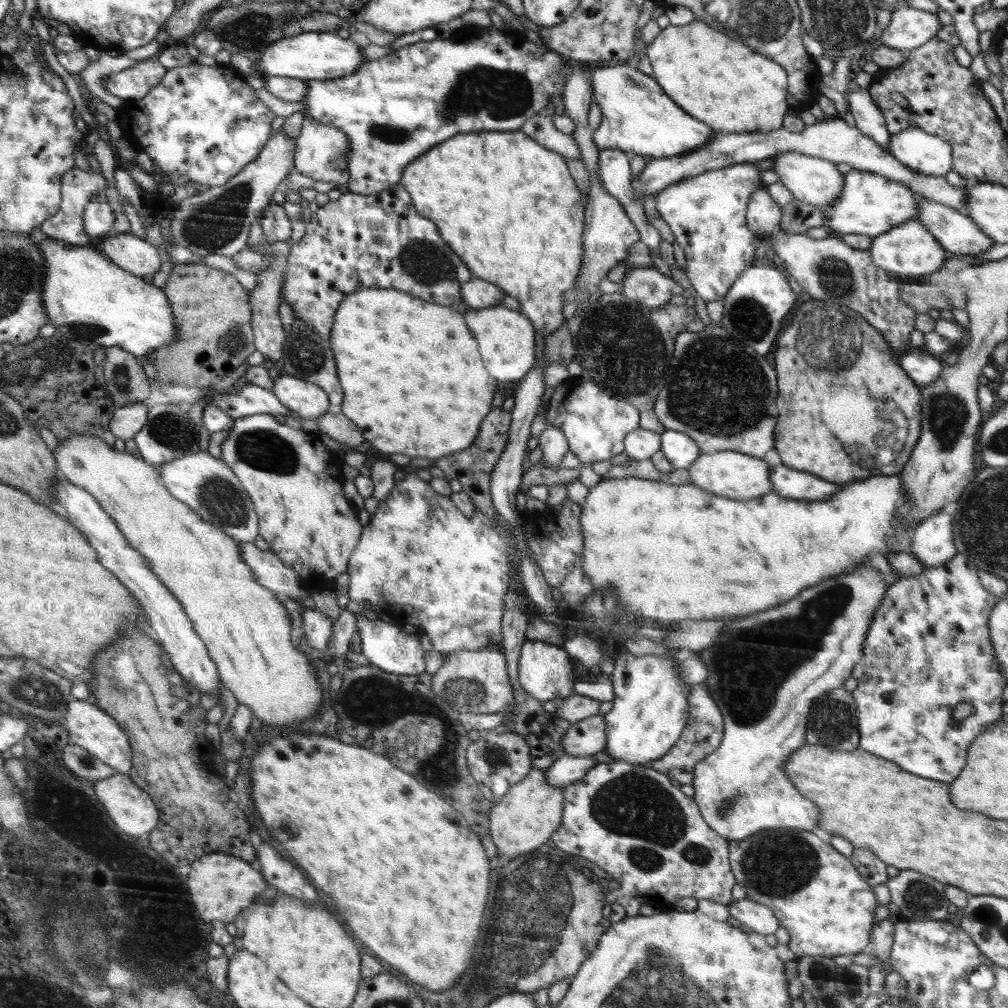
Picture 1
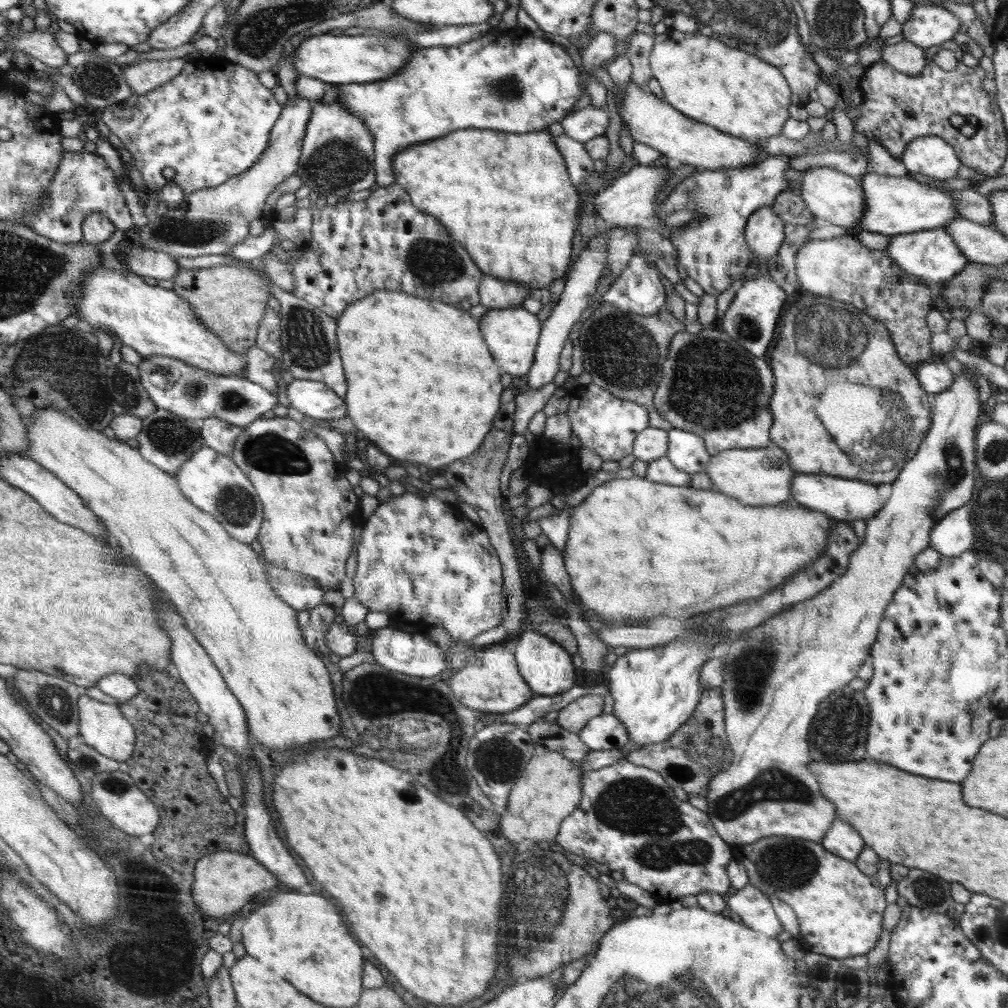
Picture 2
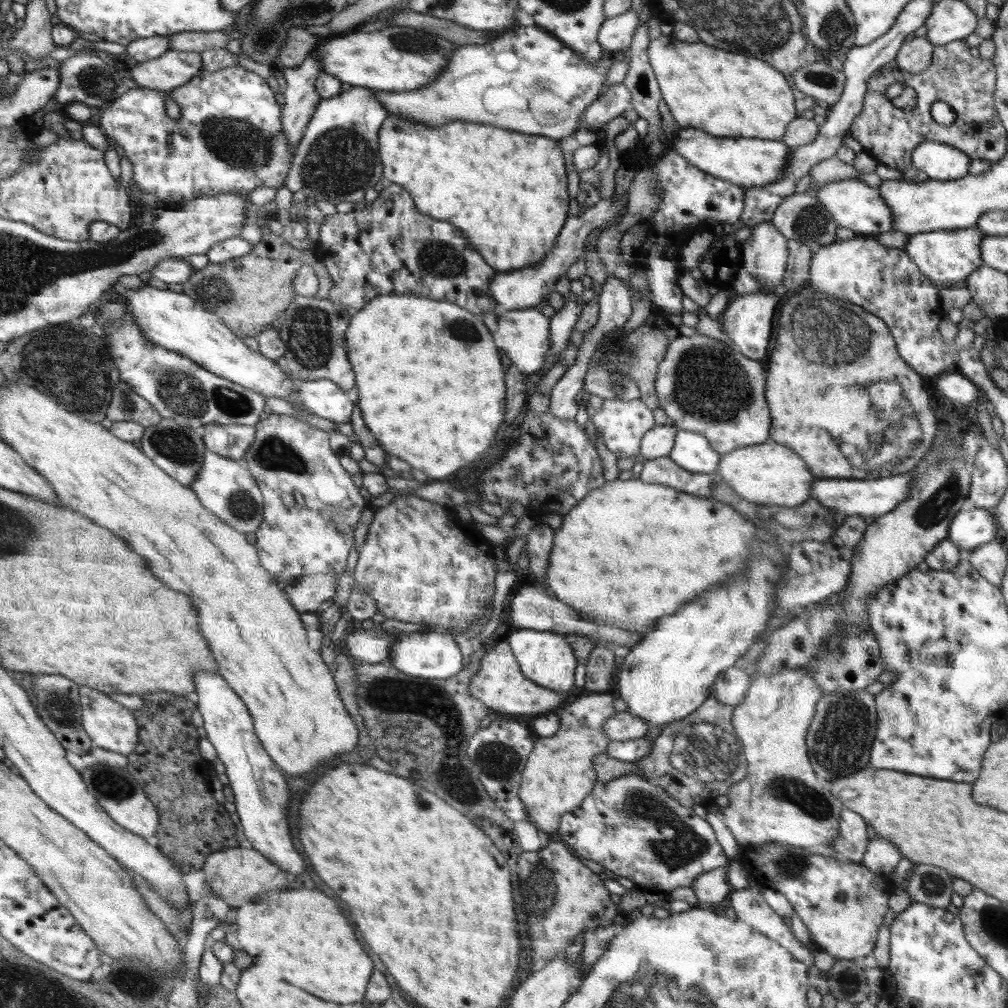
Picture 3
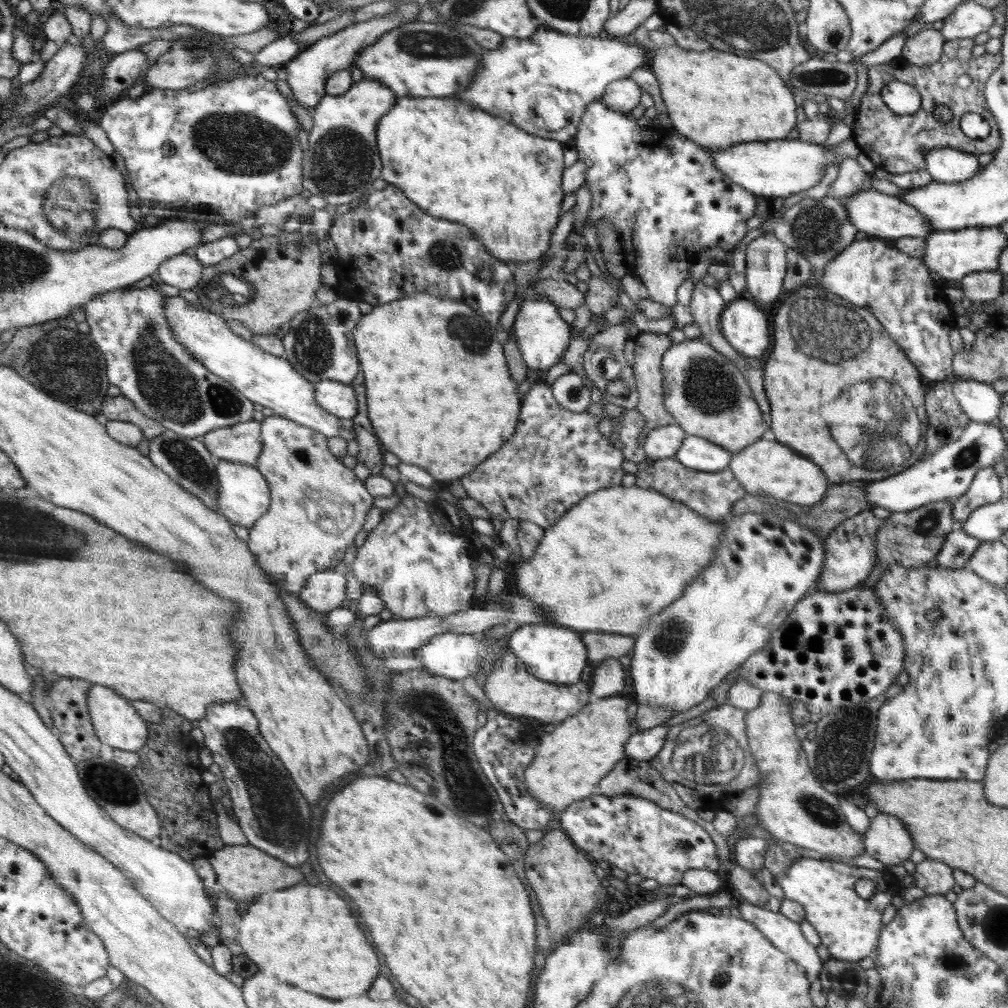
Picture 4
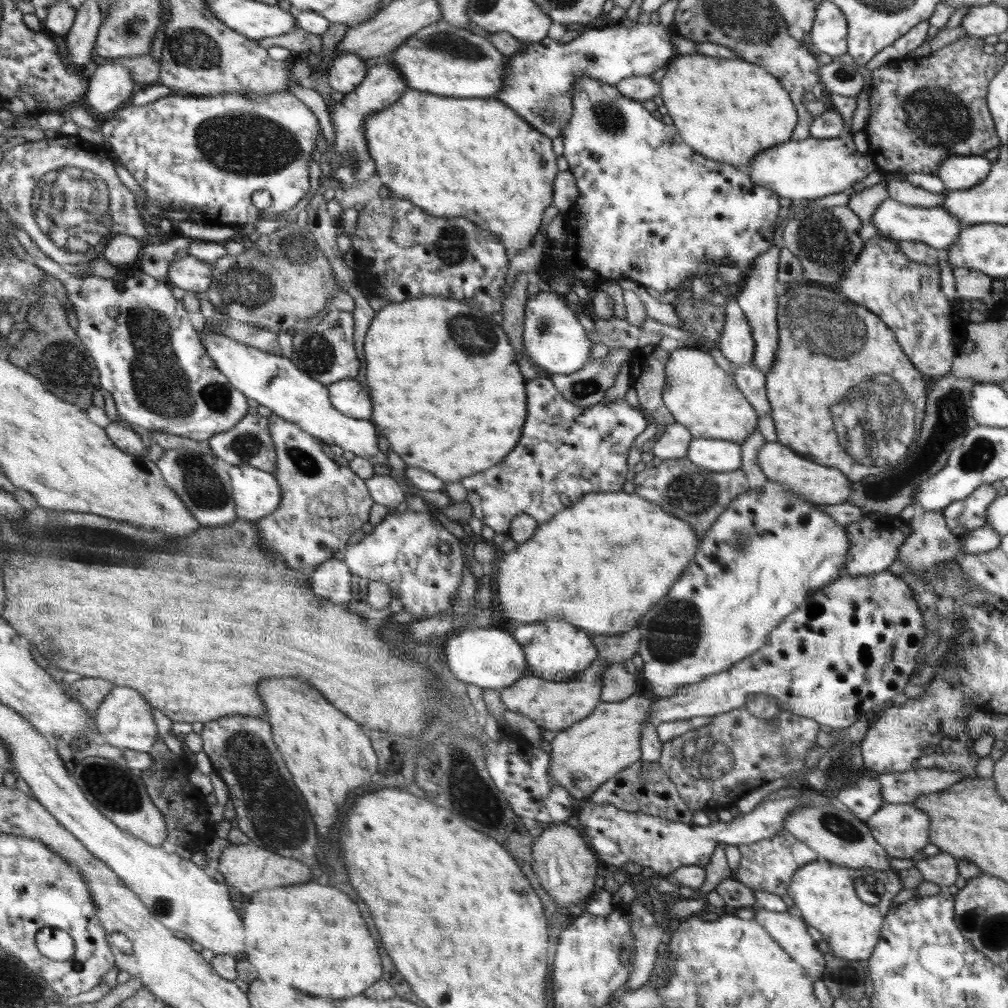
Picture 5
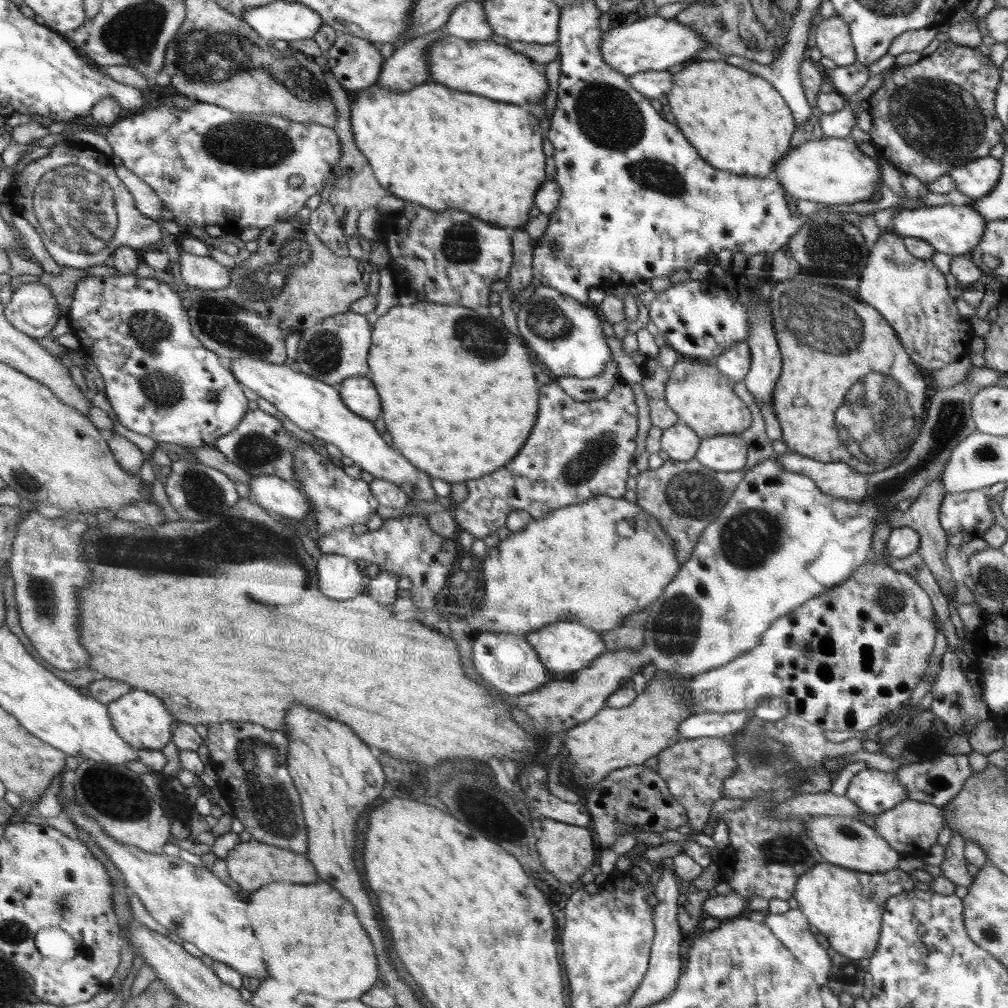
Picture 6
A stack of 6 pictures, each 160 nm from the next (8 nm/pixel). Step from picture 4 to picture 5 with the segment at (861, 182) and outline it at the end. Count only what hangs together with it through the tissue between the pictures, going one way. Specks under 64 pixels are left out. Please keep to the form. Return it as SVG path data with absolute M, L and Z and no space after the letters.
M886 181L876 185L864 188L862 191L855 193L850 188L845 191L848 196L848 206L864 221L871 222L871 216L874 214L879 204L889 198Z

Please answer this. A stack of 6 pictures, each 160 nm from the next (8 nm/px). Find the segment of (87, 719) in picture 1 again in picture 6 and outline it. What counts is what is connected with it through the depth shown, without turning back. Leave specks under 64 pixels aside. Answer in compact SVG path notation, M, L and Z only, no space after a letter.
M132 689L130 693L106 704L115 729L127 740L128 744L136 749L160 750L170 738L170 724L174 722L174 714L171 714L166 703L147 690Z

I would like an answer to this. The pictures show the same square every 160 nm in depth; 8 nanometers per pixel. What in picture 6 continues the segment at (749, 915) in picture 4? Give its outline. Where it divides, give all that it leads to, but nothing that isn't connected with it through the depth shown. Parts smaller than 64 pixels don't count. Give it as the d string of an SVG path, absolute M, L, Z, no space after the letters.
M790 909L784 914L767 913L764 920L766 926L775 933L776 938L792 952L792 955L811 974L815 975L815 982L821 987L827 985L832 960L826 954L816 938L810 932L807 918L798 909Z

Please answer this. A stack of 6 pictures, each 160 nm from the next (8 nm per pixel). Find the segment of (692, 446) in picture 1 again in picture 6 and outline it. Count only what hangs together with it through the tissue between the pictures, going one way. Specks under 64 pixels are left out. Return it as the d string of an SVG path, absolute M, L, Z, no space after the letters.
M740 434L708 437L702 440L695 459L718 472L743 471L747 446Z

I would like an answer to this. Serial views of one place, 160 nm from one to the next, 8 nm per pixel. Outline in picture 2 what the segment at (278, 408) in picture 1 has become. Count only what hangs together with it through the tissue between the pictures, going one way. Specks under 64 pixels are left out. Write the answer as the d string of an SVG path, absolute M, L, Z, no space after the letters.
M142 356L142 358L143 361L136 366L139 370L140 382L143 383L150 400L154 402L158 409L172 411L178 416L200 420L214 416L236 426L247 427L252 422L260 419L260 414L266 414L268 410L272 410L278 404L276 394L268 392L266 388L260 388L260 384L254 383L247 378L230 375L219 376L170 356Z

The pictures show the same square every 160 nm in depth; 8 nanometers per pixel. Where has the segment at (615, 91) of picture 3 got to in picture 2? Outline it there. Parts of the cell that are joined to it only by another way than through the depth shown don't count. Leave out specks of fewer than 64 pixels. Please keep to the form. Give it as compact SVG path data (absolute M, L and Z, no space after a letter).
M592 106L572 112L564 121L560 121L566 136L586 143L600 135L605 135L609 126L606 106Z

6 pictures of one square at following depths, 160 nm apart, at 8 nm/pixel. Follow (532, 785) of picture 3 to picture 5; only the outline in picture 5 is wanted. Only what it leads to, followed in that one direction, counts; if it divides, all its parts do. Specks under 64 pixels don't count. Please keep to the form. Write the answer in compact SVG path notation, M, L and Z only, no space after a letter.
M632 695L620 702L601 700L597 708L576 725L557 731L549 754L549 776L560 782L576 800L589 796L609 778L641 759L640 730L644 722L651 722L650 698Z

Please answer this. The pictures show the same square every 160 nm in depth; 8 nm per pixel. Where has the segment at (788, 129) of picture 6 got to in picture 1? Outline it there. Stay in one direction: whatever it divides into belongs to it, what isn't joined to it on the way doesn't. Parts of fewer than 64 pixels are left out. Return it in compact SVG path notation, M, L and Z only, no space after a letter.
M694 21L688 25L670 25L660 30L648 46L646 55L652 64L653 77L659 81L666 93L688 114L696 114L694 117L700 122L708 122L707 126L714 132L746 134L771 132L782 128L782 118L786 116L789 105L786 104L786 96L790 96L790 92L786 92L787 70L770 58L744 46L742 42L736 42L722 32L716 32L704 22Z

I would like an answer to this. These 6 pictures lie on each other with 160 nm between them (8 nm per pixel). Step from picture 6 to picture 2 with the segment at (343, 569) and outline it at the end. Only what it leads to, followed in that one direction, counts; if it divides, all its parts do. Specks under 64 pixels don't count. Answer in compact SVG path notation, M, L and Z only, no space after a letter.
M261 558L268 571L268 583L284 602L296 610L313 610L322 605L324 590L316 578L296 571L273 567Z

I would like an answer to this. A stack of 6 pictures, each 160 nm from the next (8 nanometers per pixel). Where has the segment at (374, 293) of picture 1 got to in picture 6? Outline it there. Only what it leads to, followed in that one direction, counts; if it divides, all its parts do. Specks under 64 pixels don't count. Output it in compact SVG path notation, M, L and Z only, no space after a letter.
M412 302L410 305L395 305L383 316L375 317L375 330L372 333L371 354L369 356L369 372L372 382L380 386L380 394L384 394L384 422L394 438L394 446L408 462L416 462L419 470L428 470L427 474L433 478L444 480L450 484L474 481L488 474L495 473L497 468L509 464L518 454L520 448L532 432L538 414L538 386L534 386L534 370L530 366L528 350L514 338L506 328L494 317L484 318L472 307L459 304L436 304L435 302Z

